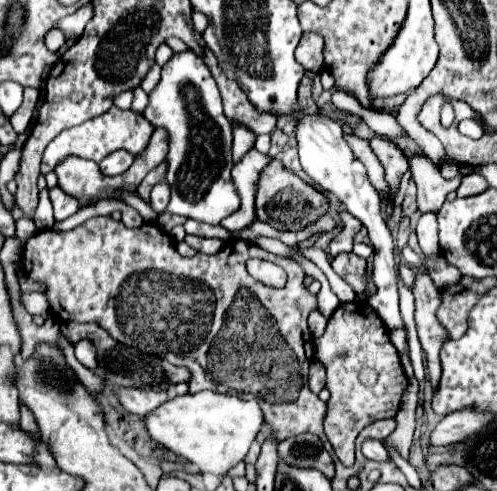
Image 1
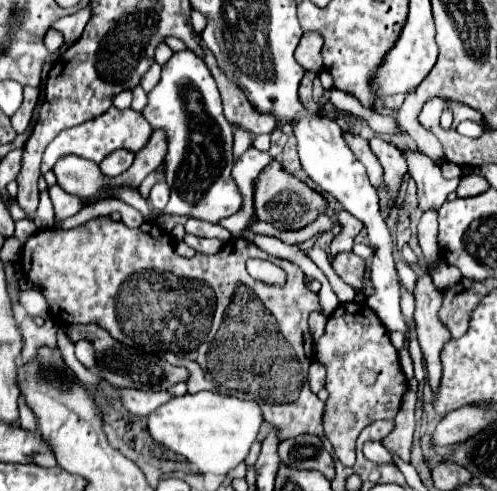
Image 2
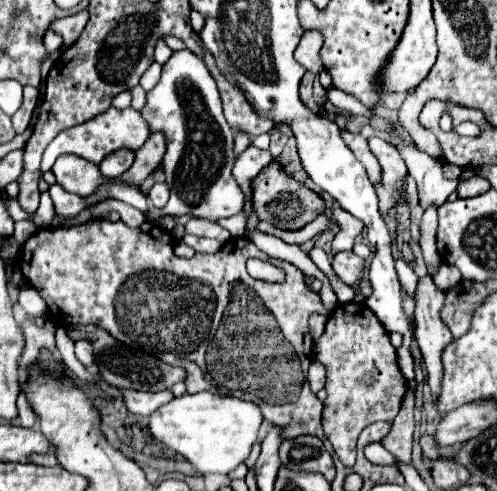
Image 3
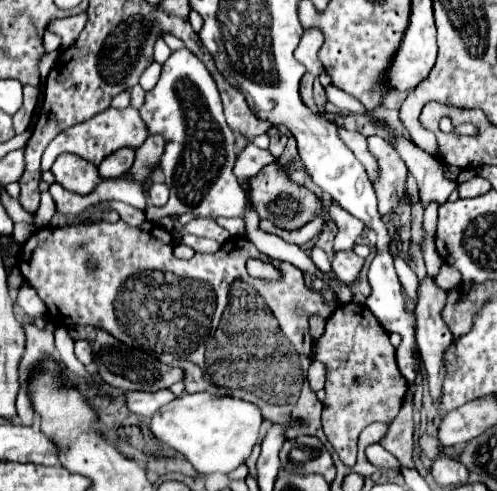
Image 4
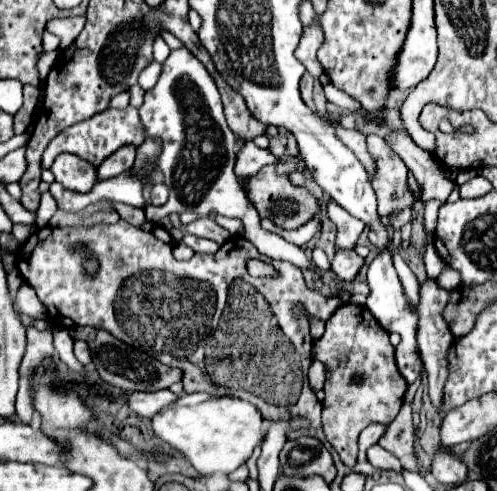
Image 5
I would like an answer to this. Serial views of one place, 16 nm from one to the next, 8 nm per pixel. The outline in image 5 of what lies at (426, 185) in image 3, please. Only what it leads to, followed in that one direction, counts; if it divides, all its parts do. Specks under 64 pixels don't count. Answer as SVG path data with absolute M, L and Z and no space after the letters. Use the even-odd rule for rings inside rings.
M392 130L384 136L384 140L404 160L408 170L418 180L422 188L422 202L430 198L438 198L446 202L446 198L454 188L454 182L446 178L440 162L436 162L436 158L432 158L426 150L422 150L416 142L412 142L410 134L406 132Z

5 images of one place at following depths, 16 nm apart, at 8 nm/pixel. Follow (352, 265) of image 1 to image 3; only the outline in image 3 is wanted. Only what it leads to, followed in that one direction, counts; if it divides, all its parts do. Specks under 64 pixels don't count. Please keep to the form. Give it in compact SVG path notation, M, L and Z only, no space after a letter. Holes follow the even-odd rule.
M338 252L332 260L332 268L342 282L356 286L360 282L364 260L360 256L356 256L354 252Z

